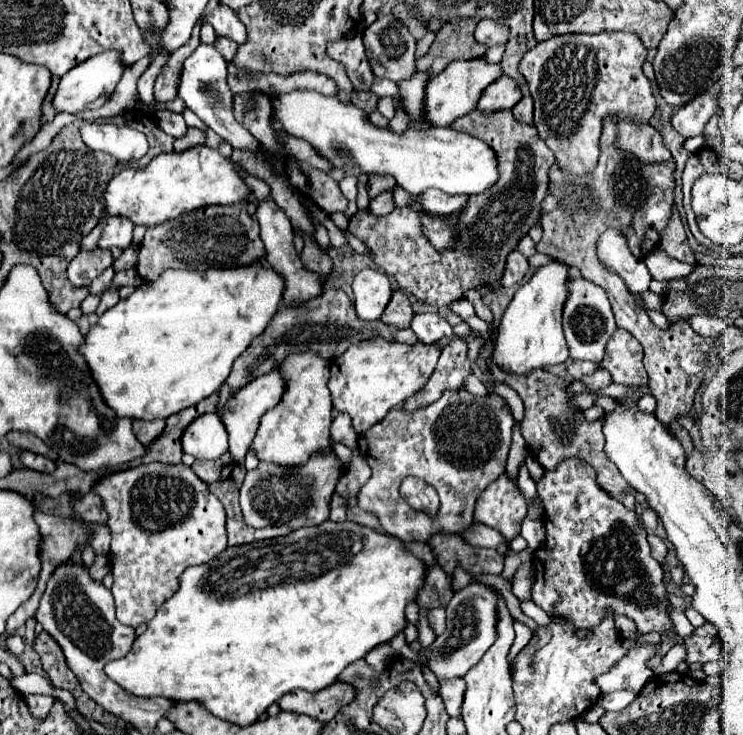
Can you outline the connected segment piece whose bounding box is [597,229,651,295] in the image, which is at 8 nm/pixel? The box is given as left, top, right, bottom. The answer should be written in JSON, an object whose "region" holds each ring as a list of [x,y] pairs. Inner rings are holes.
{"region":[[[607,229],[597,241],[597,257],[601,265],[619,275],[627,289],[635,295],[649,291],[651,273],[645,267],[645,261],[631,255],[627,249],[627,239],[617,229]]]}

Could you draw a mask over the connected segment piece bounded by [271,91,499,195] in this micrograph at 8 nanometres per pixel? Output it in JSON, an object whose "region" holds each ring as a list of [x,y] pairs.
{"region":[[[317,91],[279,95],[271,105],[289,135],[309,141],[333,167],[345,169],[347,175],[393,175],[397,185],[415,195],[431,187],[449,195],[479,195],[499,179],[495,151],[477,137],[453,131],[451,127],[433,127],[429,131],[405,129],[401,135],[395,135],[389,129],[375,127],[355,105],[343,105],[339,99],[325,97]]]}

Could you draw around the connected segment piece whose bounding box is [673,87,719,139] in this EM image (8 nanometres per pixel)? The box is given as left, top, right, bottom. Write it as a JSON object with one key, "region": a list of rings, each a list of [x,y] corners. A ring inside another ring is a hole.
{"region":[[[719,87],[705,91],[701,95],[697,95],[693,101],[689,101],[687,105],[683,105],[675,115],[673,115],[673,127],[677,133],[681,133],[683,137],[695,137],[701,135],[707,121],[717,113],[719,103],[717,103],[717,95],[719,95]]]}

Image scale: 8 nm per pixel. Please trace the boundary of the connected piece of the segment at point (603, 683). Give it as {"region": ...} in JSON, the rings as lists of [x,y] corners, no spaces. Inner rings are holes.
{"region":[[[645,643],[627,649],[627,655],[611,667],[611,671],[603,673],[597,681],[603,693],[611,691],[635,691],[639,693],[645,683],[653,677],[653,669],[649,669],[649,661],[657,655],[661,643]]]}

